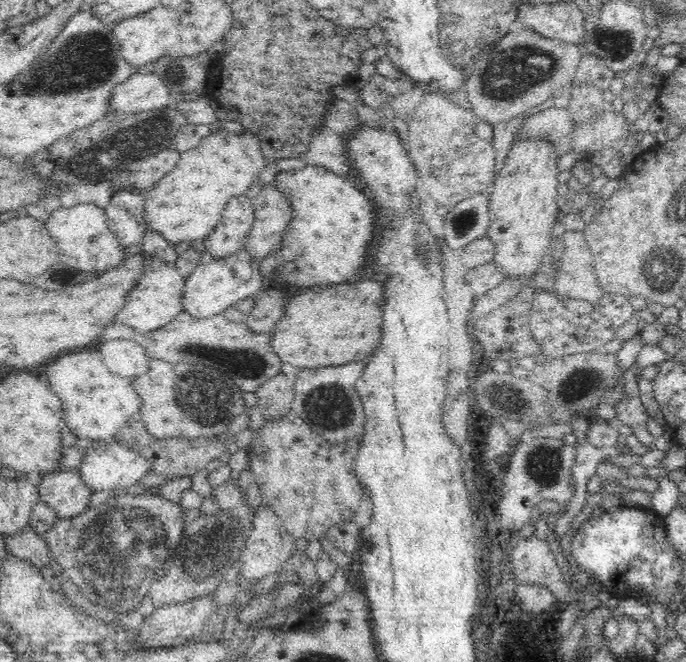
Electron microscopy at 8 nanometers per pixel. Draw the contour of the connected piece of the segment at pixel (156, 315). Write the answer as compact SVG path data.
M146 255L148 264L142 272L142 278L138 278L136 288L128 294L128 304L118 312L118 320L132 326L134 330L142 332L154 332L172 322L180 312L184 311L182 306L182 292L185 280L176 269L175 265L160 260L157 256Z

